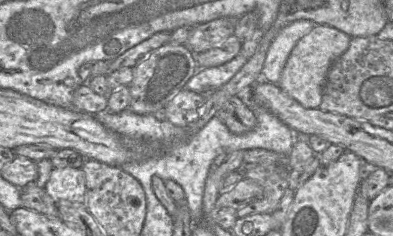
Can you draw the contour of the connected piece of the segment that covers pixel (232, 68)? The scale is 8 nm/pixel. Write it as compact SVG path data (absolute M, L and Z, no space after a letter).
M239 53L229 62L216 67L199 69L184 89L206 94L227 83L246 63L248 58Z

